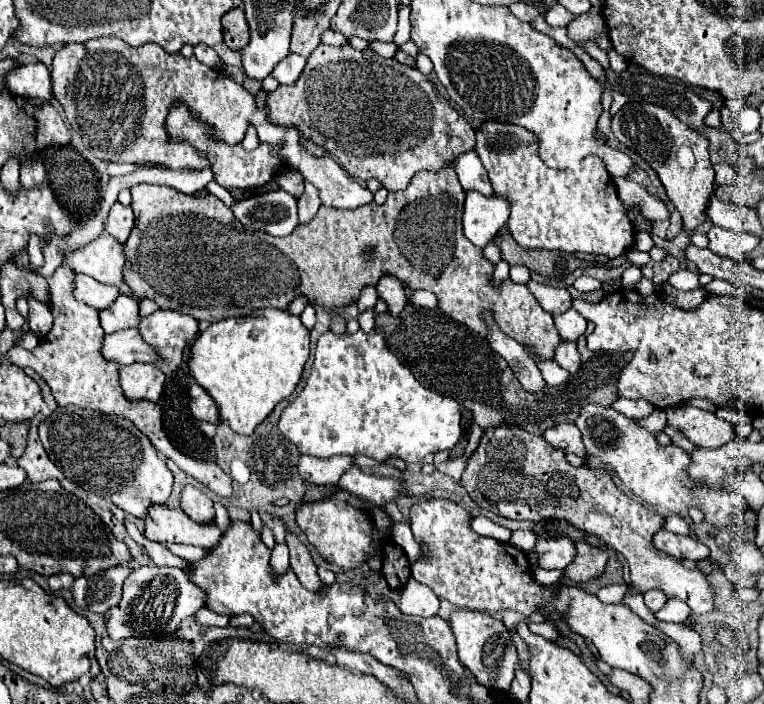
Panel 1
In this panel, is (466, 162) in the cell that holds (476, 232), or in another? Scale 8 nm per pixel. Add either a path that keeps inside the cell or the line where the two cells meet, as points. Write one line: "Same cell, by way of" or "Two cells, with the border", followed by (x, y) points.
Two cells, with the border (465, 192), (469, 190), (474, 190), (478, 193), (482, 193), (482, 195), (485, 196), (490, 196), (494, 194)

